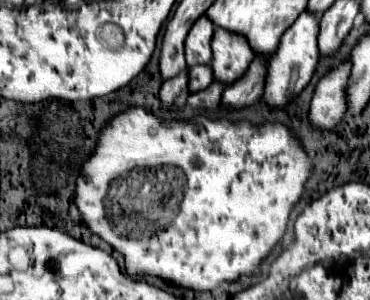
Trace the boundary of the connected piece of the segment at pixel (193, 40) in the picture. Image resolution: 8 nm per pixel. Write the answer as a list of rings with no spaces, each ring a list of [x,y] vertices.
[[[200,16],[192,30],[188,32],[186,38],[186,64],[188,68],[196,66],[196,64],[208,64],[212,58],[212,50],[210,50],[210,40],[214,34],[214,26],[212,22],[208,22],[208,16]]]

